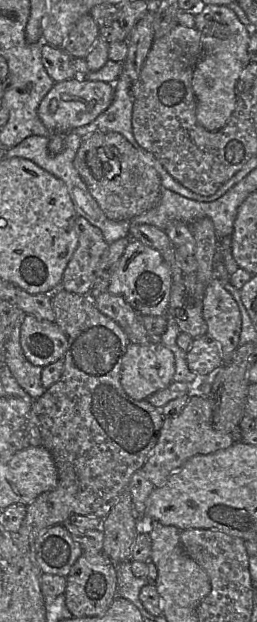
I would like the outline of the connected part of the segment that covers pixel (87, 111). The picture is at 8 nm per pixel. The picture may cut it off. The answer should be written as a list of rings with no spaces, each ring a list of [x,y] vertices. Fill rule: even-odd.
[[[75,77],[54,83],[38,106],[38,117],[51,132],[48,139],[48,151],[57,155],[64,149],[64,137],[70,131],[86,126],[93,122],[112,103],[114,98],[114,84],[103,81],[88,80]]]

